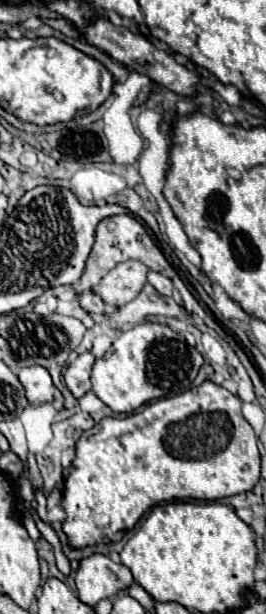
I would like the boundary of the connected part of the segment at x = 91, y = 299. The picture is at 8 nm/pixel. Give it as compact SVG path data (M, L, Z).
M87 290L87 292L81 294L79 304L89 314L103 314L103 308L105 308L105 304L101 302L101 298L97 298L97 294L93 294L91 290Z

